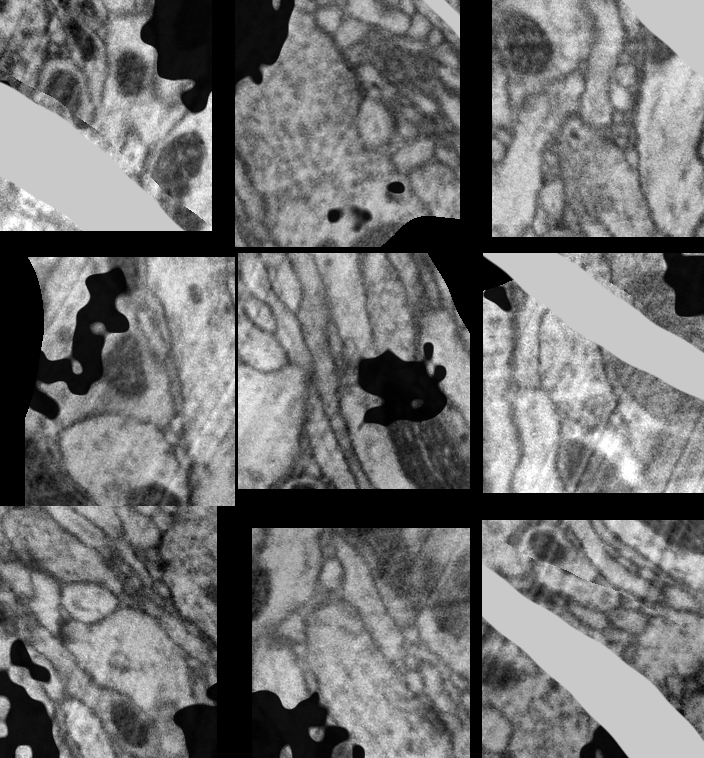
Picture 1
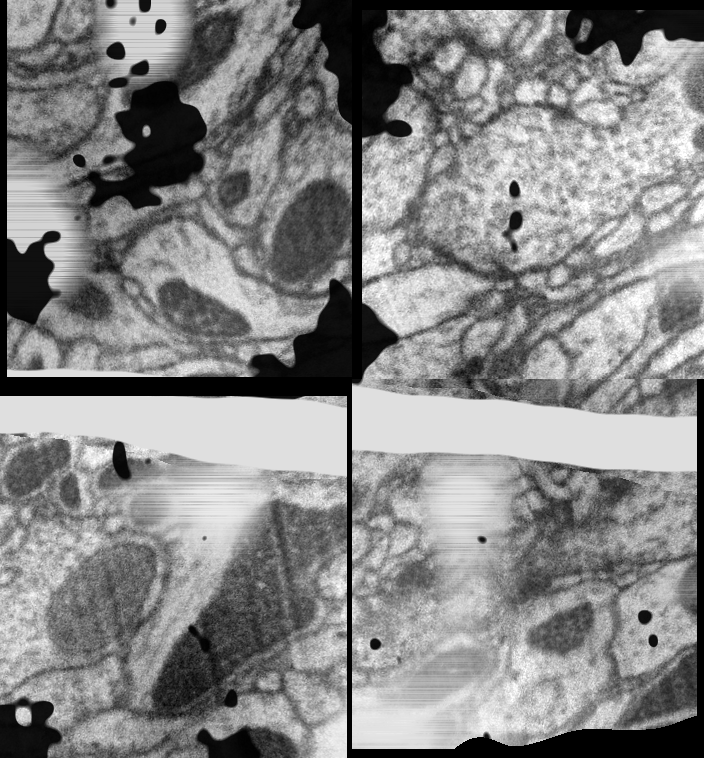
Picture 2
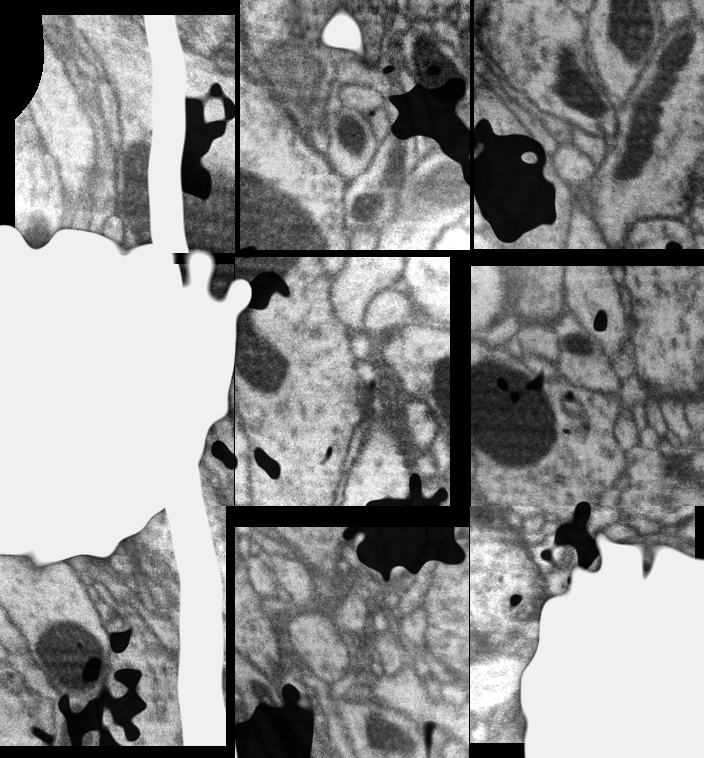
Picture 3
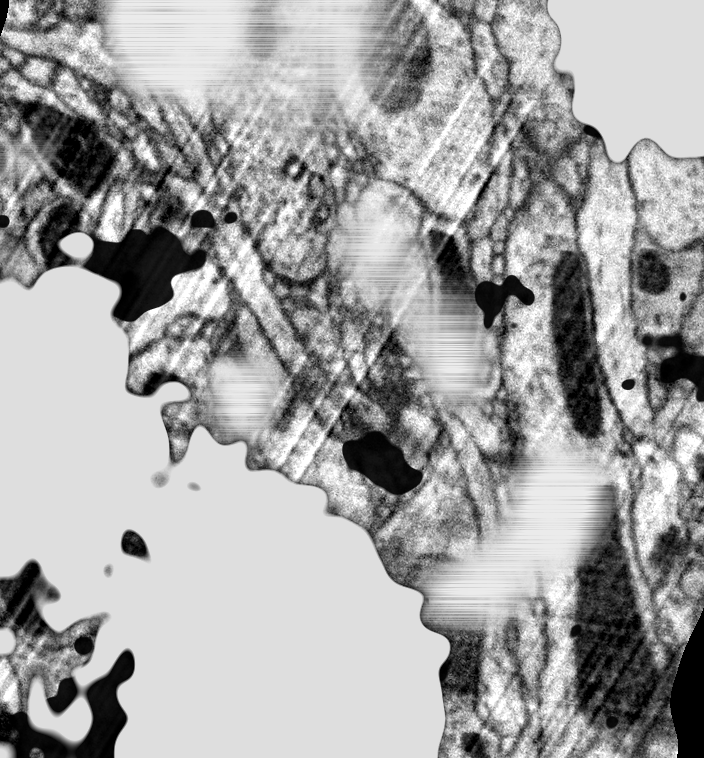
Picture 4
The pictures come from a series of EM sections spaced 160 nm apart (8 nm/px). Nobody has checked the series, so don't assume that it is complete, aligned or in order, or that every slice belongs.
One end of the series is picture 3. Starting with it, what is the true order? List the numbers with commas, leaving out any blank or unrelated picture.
3, 2, 1, 4

